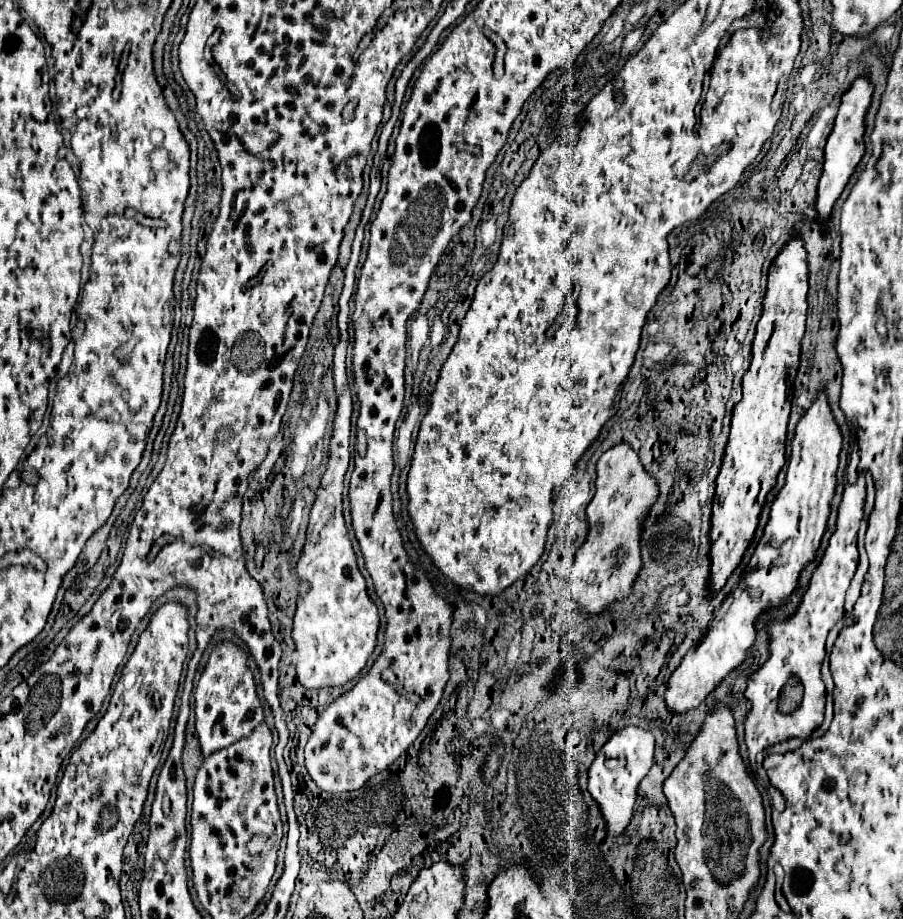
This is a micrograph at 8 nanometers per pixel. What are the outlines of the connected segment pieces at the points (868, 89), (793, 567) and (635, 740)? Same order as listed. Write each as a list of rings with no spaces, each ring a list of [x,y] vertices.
[[[859,77],[853,81],[849,91],[841,99],[835,127],[827,139],[827,145],[825,145],[825,165],[823,165],[823,175],[821,175],[819,191],[817,191],[817,211],[819,211],[823,221],[829,217],[835,199],[841,195],[843,187],[847,185],[851,173],[855,171],[855,167],[859,165],[859,161],[865,153],[863,133],[865,133],[865,115],[867,115],[867,109],[871,105],[871,95],[873,95],[871,81],[867,77]]]
[[[819,387],[813,405],[805,411],[795,427],[787,465],[787,481],[773,501],[771,517],[755,557],[751,557],[731,593],[715,609],[715,615],[709,621],[707,631],[697,647],[687,651],[685,659],[669,679],[665,701],[671,711],[685,713],[699,707],[729,673],[745,663],[749,649],[755,645],[757,623],[761,617],[781,609],[797,589],[799,575],[815,559],[821,537],[827,529],[829,507],[837,487],[835,473],[839,465],[841,443],[841,429],[831,413],[825,387]]]
[[[623,727],[621,731],[613,733],[597,753],[589,769],[589,793],[599,803],[609,831],[623,831],[629,823],[635,807],[637,787],[653,765],[653,751],[655,737],[651,731],[643,727]]]

